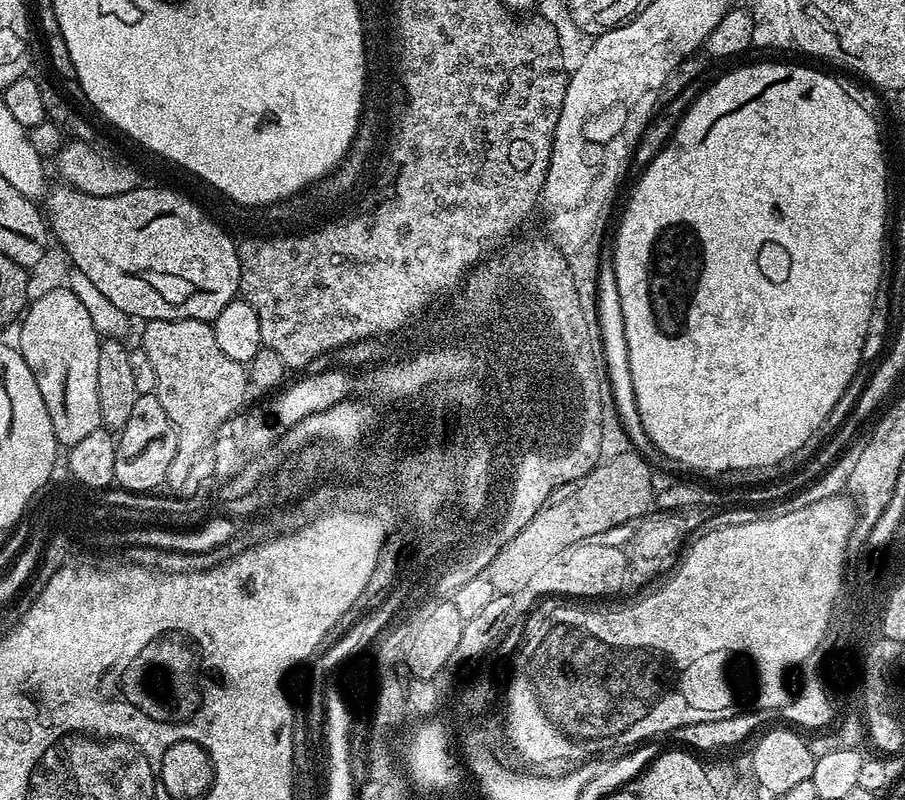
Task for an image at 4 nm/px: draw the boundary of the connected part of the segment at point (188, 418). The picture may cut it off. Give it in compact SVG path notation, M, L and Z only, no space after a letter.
M149 320L143 325L144 341L142 347L150 363L154 366L155 394L161 402L162 409L166 410L166 418L172 423L176 431L177 447L184 447L188 435L199 438L212 431L218 430L222 423L236 415L245 407L244 395L250 392L248 373L245 365L234 362L218 346L214 339L214 330L206 320Z

